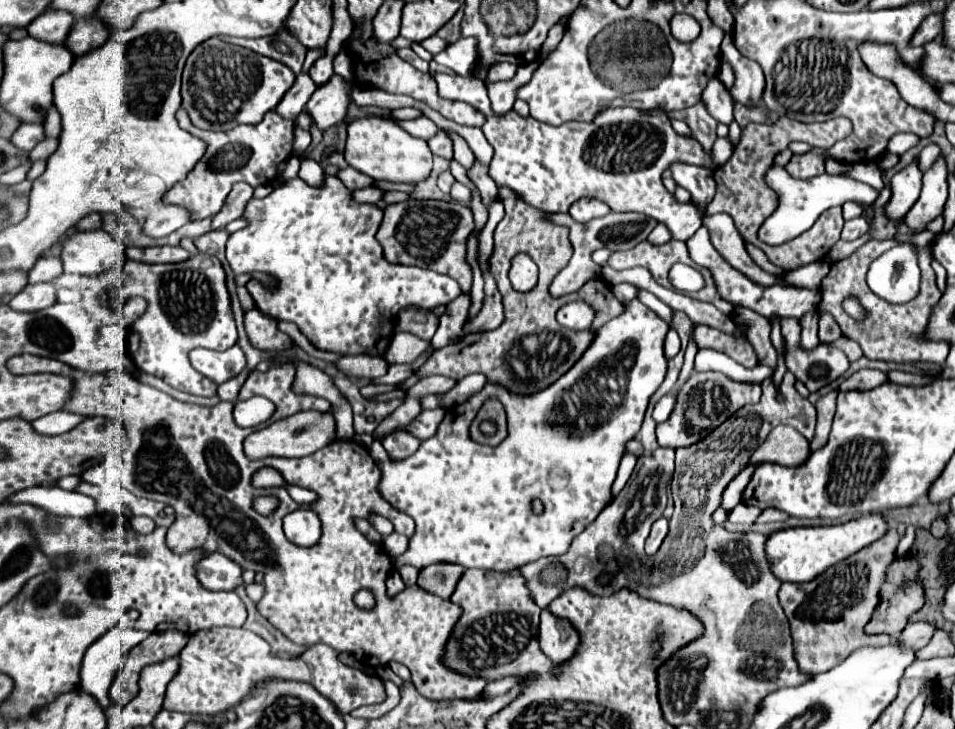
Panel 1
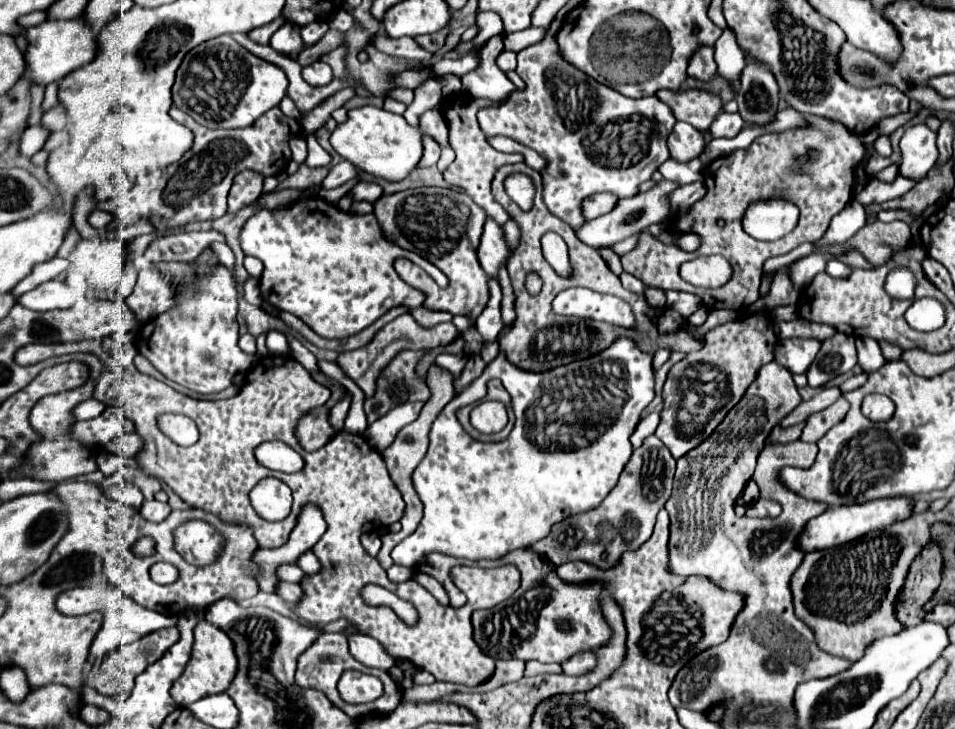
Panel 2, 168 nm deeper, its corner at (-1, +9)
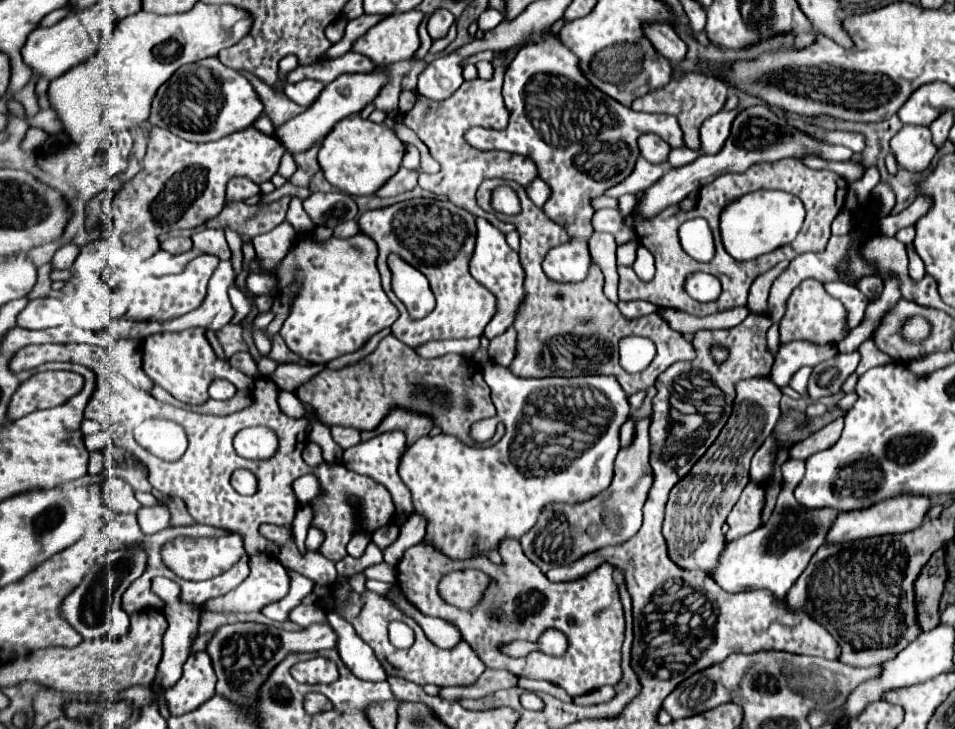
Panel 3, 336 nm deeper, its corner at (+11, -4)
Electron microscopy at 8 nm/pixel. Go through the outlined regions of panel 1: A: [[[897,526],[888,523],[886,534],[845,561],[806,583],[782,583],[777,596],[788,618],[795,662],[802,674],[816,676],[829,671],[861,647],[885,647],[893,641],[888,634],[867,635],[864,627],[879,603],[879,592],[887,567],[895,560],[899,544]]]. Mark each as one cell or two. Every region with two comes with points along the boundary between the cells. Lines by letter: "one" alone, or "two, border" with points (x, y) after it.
A: one

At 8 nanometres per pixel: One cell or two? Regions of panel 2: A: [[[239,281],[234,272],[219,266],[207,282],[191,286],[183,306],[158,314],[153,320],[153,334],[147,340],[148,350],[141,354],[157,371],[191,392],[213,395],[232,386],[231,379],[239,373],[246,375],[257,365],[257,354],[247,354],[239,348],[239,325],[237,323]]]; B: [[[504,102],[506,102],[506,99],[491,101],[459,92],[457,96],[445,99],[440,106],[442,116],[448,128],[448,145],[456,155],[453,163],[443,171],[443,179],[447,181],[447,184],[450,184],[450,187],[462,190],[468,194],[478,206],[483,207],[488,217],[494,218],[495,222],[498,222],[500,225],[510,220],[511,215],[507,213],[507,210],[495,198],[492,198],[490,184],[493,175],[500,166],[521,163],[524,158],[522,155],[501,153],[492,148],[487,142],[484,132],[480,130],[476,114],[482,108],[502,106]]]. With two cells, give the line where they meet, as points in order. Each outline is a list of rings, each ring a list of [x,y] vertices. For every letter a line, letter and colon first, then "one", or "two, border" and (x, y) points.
A: one
B: one

